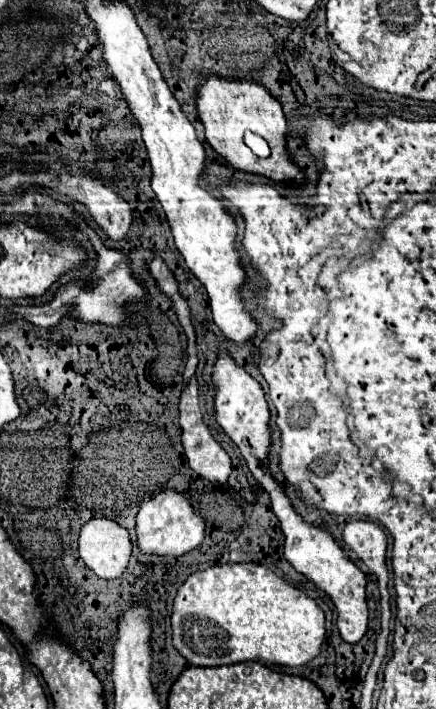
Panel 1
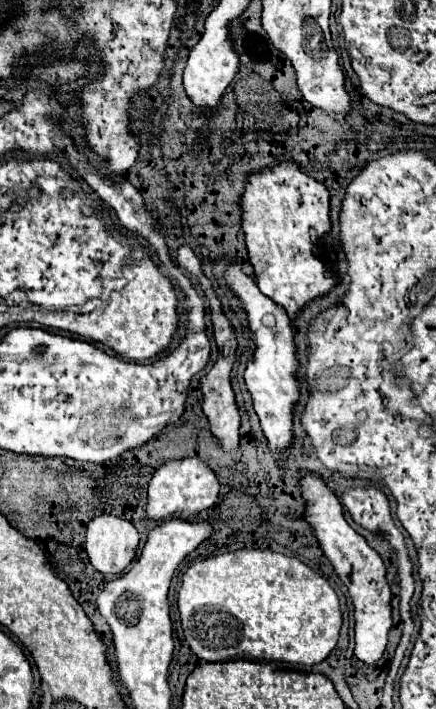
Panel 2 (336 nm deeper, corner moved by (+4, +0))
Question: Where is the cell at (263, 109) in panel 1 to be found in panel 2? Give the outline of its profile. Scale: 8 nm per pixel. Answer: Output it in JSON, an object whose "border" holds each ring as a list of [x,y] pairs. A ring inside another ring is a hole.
{"border":[[[287,161],[279,167],[249,177],[247,193],[241,197],[243,231],[249,261],[255,267],[259,289],[287,311],[291,321],[313,299],[325,297],[341,283],[337,275],[327,275],[329,261],[319,259],[321,237],[331,231],[329,191],[319,181],[305,175],[299,165]]]}

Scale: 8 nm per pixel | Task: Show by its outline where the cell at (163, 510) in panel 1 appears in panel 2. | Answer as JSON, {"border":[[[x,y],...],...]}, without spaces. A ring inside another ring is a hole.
{"border":[[[171,459],[165,461],[149,481],[149,503],[147,515],[151,519],[169,519],[169,517],[193,517],[203,509],[209,509],[219,497],[219,481],[215,473],[199,459]]]}

